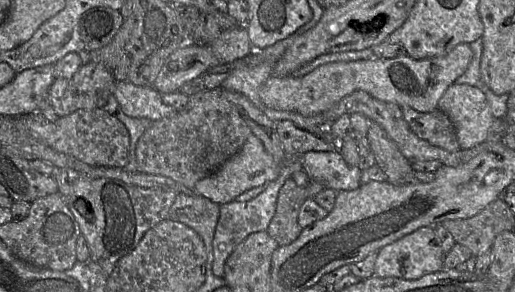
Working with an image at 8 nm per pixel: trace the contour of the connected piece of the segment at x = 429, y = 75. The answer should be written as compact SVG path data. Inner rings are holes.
M460 43L448 54L429 57L421 60L403 55L391 59L372 57L351 62L333 62L324 64L302 77L272 75L259 89L259 98L265 107L275 110L297 112L302 116L323 114L347 95L362 90L376 99L395 103L398 106L410 107L418 112L426 113L438 108L438 101L449 86L455 83L468 68L473 57L470 44Z

